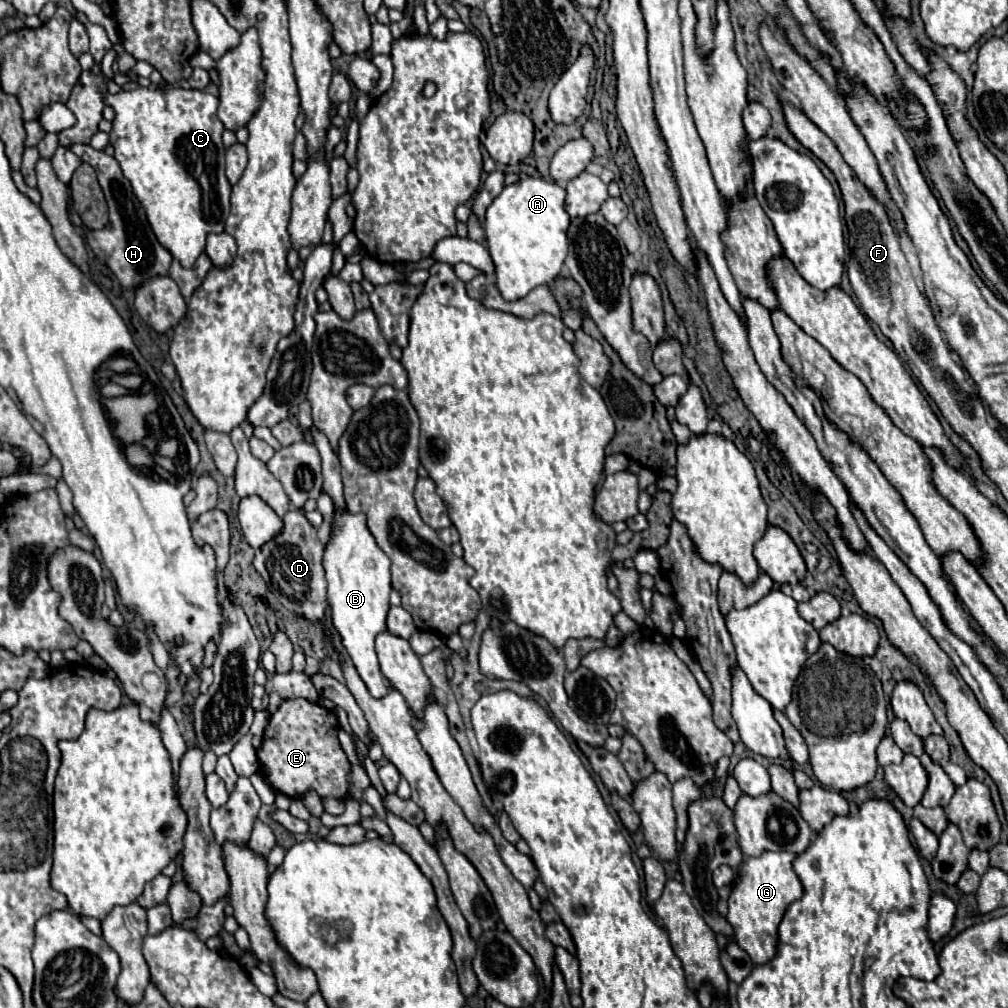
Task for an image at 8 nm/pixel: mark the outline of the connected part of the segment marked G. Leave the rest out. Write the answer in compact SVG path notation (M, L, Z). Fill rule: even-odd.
M763 852L757 858L747 858L735 878L733 890L729 894L729 914L727 922L733 928L735 942L751 956L755 964L765 964L775 956L777 950L777 926L793 900L803 896L803 886L795 878L793 870L795 856L791 852Z

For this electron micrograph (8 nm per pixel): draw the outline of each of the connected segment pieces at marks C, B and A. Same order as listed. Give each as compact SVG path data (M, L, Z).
M163 84L161 88L135 88L129 92L119 92L119 94L103 94L103 102L107 106L111 106L115 110L115 120L113 120L113 130L109 132L111 144L115 148L115 158L119 160L123 174L129 178L131 188L135 192L135 196L139 198L147 220L157 236L157 240L173 254L173 258L177 258L181 262L183 268L191 268L195 264L195 260L199 258L199 254L205 250L205 236L209 232L221 232L225 226L225 218L229 214L229 194L231 194L231 184L225 178L225 146L221 142L221 134L223 134L223 124L217 118L217 106L219 106L219 98L215 98L213 94L207 94L203 90L187 90L187 88L177 88L177 86L169 86Z
M335 510L331 540L323 554L323 568L327 572L327 602L331 610L331 622L341 636L341 644L347 650L353 666L357 668L361 680L365 682L373 698L383 698L389 694L389 684L379 670L375 654L375 638L387 630L385 618L389 610L391 592L391 560L377 546L371 536L365 514L351 514Z
M527 176L503 188L485 214L487 248L495 262L497 288L505 300L519 300L533 288L549 284L563 270L567 256L569 214L565 212L565 188L543 178Z

